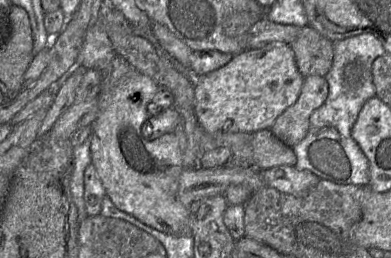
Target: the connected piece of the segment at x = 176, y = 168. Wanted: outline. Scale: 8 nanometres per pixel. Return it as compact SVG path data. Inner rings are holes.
M101 17L86 32L84 42L77 59L77 65L94 69L101 73L102 82L98 98L99 111L91 124L91 157L97 176L106 191L106 196L121 211L132 215L144 224L173 236L191 236L188 209L177 198L179 177L183 172L183 150L186 136L180 127L173 133L157 139L148 140L142 135L142 126L150 117L147 106L157 91L157 82L137 70L128 73L116 86L109 88L113 61L117 54L101 22Z

